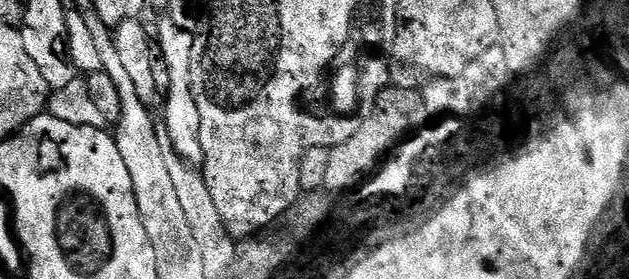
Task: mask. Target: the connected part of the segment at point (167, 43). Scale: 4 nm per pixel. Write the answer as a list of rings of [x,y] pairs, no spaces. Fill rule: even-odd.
[[[168,18],[155,28],[155,36],[159,41],[160,55],[165,57],[167,70],[171,74],[171,86],[165,100],[165,120],[163,126],[171,138],[173,151],[177,152],[189,164],[200,166],[203,162],[203,142],[199,142],[199,126],[201,115],[199,106],[195,102],[195,94],[191,86],[191,54],[193,53],[193,38],[189,33],[175,26],[175,22]],[[161,39],[161,44],[160,40]]]

